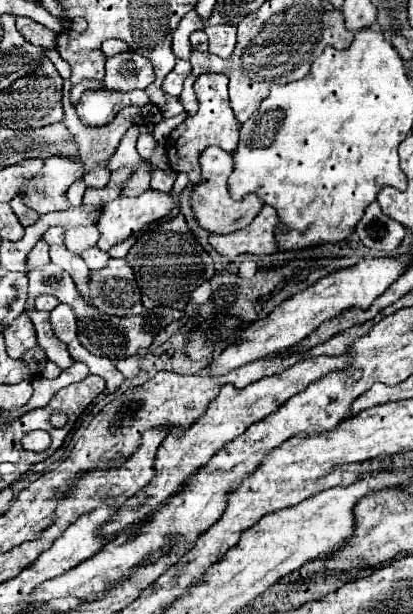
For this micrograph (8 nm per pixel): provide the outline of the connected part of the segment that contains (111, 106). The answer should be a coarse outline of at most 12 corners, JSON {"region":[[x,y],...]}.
{"region":[[88,90],[78,100],[82,124],[104,126],[122,106],[142,106],[158,124],[162,112],[144,90]]}

